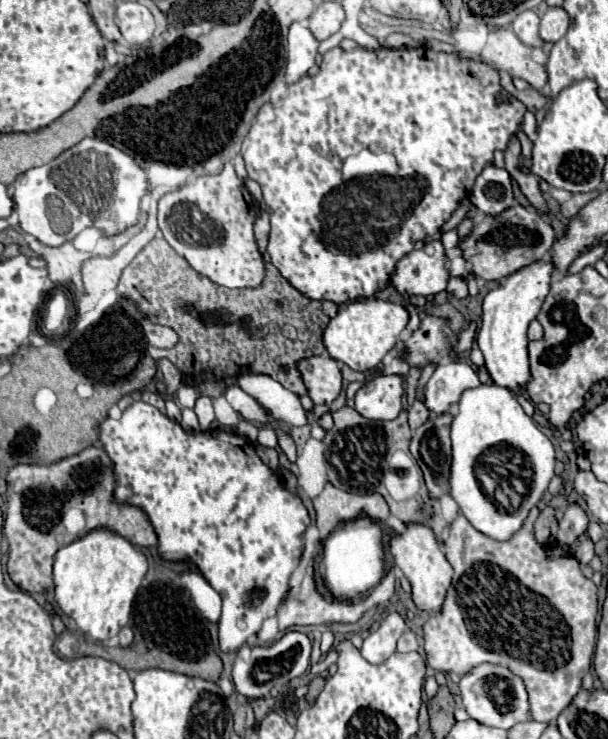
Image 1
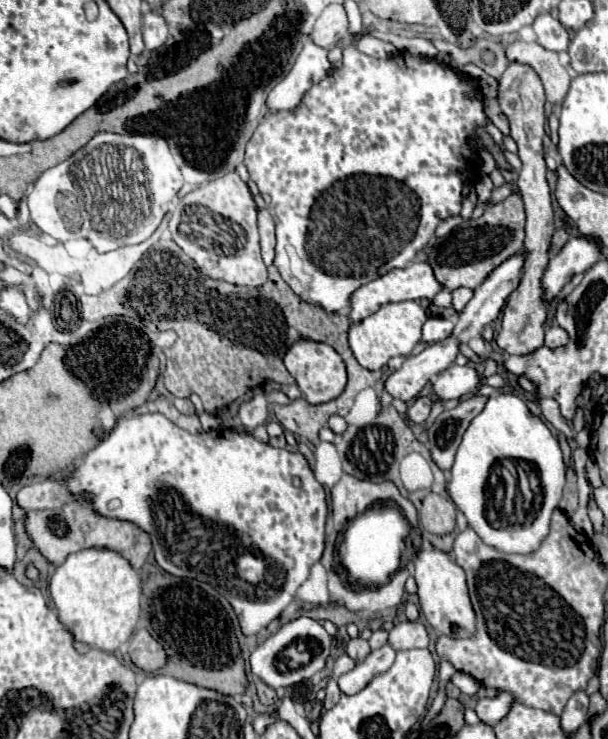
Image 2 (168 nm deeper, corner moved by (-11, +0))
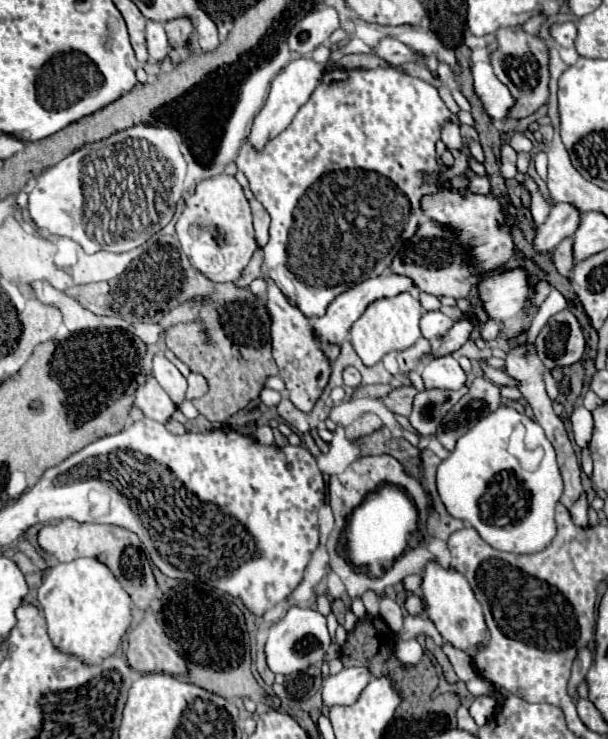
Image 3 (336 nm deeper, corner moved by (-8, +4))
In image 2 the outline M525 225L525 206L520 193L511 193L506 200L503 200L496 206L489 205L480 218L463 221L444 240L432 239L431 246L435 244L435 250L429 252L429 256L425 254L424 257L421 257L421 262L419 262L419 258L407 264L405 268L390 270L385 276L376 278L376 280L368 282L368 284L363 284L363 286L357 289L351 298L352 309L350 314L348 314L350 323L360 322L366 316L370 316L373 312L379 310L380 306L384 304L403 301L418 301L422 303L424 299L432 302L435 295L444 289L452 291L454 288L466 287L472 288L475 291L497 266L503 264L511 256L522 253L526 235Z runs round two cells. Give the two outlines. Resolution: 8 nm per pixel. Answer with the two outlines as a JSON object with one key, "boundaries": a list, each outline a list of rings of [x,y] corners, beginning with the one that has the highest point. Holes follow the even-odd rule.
{"boundaries":[[[[511,193],[500,204],[486,207],[480,218],[463,221],[444,240],[432,239],[431,246],[435,244],[435,250],[429,252],[429,256],[425,254],[424,258],[431,264],[435,278],[444,289],[452,291],[454,288],[466,287],[475,291],[497,266],[511,256],[522,253],[525,225],[526,213],[521,195]]],[[[424,257],[407,264],[405,268],[395,268],[387,272],[385,276],[376,278],[368,284],[363,284],[356,292],[353,293],[351,298],[352,309],[348,314],[350,323],[360,322],[366,316],[370,316],[373,312],[379,310],[381,305],[390,304],[403,301],[418,301],[423,302],[424,299],[432,302],[438,292],[444,290],[444,286],[440,285],[439,280],[435,278],[435,271],[432,270],[429,261]]]]}

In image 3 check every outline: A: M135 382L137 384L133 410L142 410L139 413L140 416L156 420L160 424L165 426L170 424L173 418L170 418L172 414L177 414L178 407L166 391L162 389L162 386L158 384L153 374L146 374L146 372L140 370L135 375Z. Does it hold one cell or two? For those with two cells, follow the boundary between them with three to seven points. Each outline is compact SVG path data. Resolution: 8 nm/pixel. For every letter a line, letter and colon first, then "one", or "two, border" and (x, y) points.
A: one

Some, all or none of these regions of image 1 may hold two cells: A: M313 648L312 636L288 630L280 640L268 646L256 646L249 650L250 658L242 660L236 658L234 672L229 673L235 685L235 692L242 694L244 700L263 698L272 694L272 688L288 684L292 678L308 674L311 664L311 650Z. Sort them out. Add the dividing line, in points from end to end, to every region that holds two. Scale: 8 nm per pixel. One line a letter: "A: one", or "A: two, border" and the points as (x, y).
A: one

